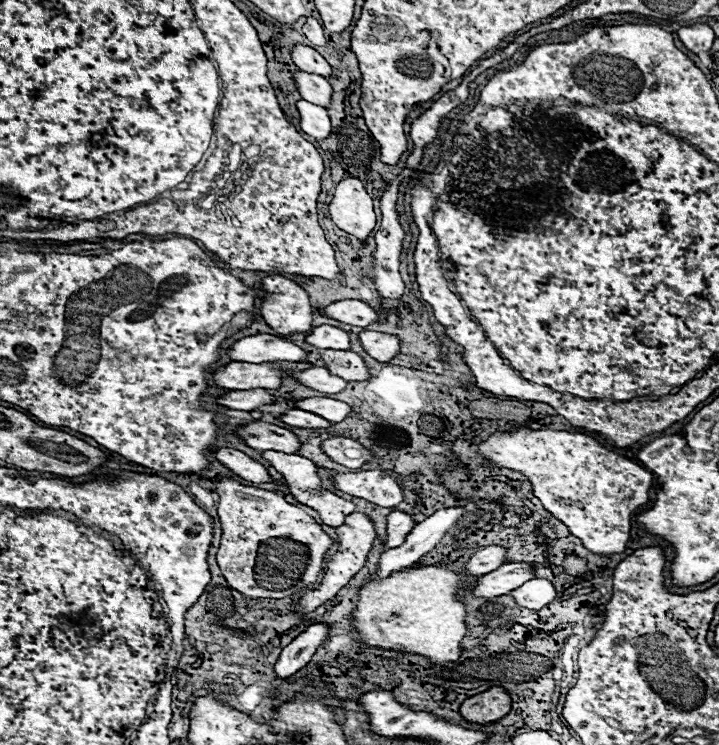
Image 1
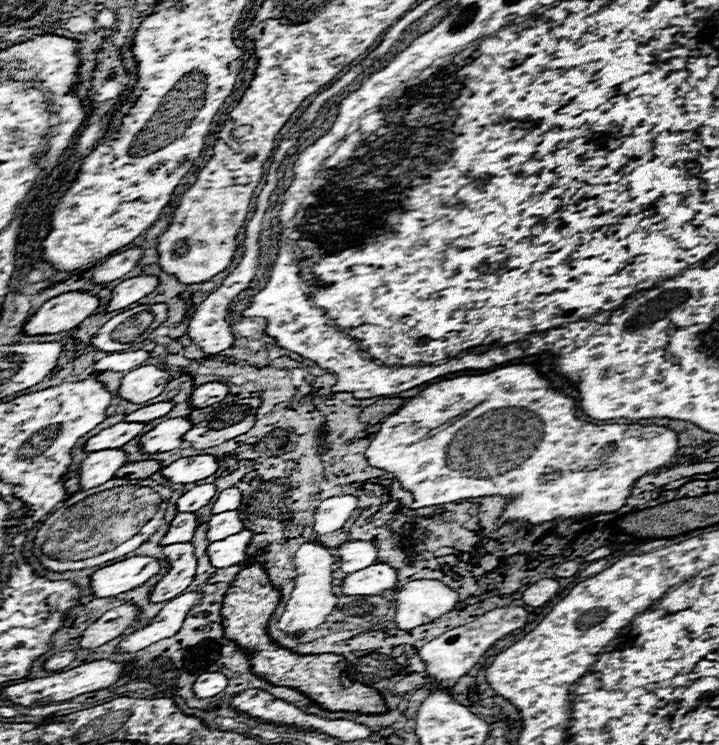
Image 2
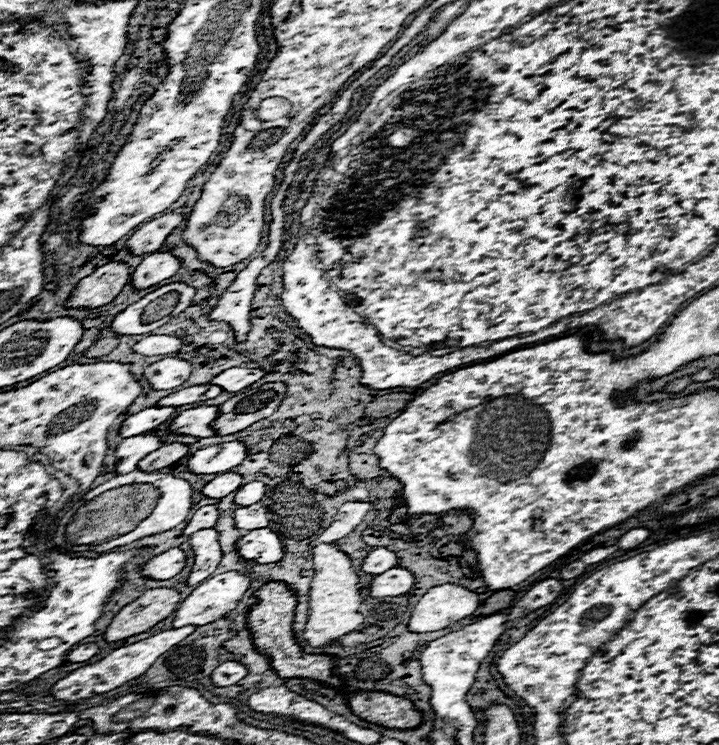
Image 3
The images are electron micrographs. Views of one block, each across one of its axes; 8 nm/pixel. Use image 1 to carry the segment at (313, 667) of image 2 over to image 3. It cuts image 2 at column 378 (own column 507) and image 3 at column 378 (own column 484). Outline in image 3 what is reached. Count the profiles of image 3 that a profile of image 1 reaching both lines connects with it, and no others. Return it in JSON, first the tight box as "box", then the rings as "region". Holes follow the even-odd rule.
{"box":[346,692,422,728],"region":[[[350,692],[346,700],[358,718],[384,728],[416,728],[422,720],[422,714],[414,708],[414,704],[402,696],[386,692]]]}

